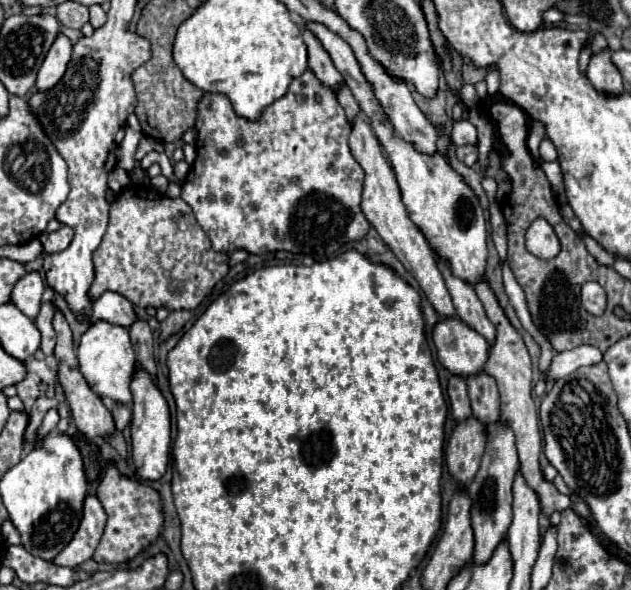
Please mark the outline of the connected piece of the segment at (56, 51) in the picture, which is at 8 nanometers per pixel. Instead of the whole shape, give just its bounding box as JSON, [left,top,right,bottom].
[36,34,72,92]

